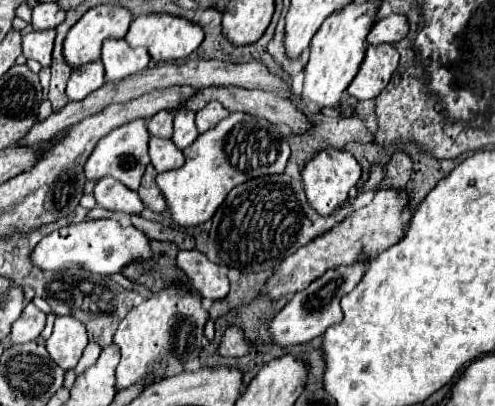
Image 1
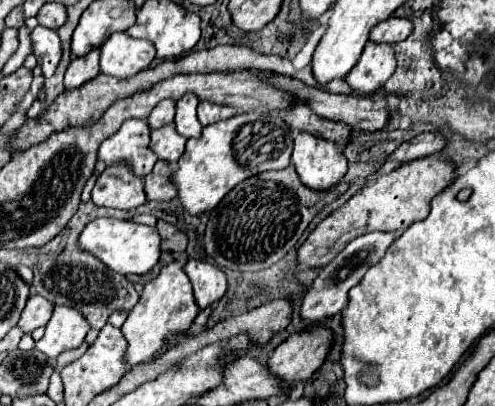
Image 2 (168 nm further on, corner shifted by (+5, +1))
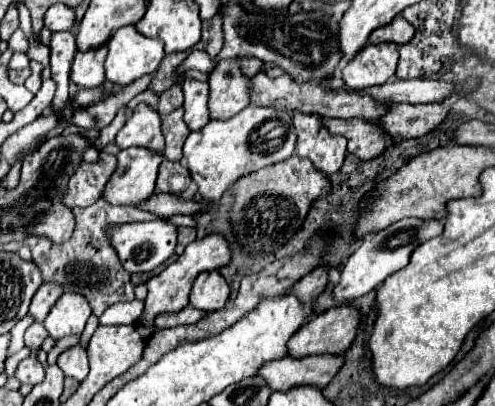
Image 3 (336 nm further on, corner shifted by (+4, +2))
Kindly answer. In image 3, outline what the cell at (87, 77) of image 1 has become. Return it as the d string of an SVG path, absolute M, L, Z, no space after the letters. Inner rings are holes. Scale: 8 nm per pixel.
M108 45L90 49L90 51L78 51L72 63L72 75L70 81L74 81L78 87L98 87L106 81L104 77L104 59L108 53Z

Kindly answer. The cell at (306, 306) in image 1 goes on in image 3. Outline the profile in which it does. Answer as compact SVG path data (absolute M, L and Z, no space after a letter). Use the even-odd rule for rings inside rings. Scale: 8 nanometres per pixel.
M402 219L382 231L370 233L364 237L364 241L360 243L360 247L348 257L346 267L342 269L340 281L334 287L334 299L338 301L352 301L360 295L370 293L372 289L376 289L388 275L404 269L410 261L410 255L416 247L420 247L422 243L426 243L426 239L432 239L434 235L440 235L444 231L444 223L438 219Z

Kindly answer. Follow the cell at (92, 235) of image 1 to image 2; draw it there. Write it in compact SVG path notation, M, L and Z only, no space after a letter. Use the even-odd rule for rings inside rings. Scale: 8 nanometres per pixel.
M95 218L79 236L79 246L117 274L147 274L159 262L159 244L161 238L155 228L117 218Z

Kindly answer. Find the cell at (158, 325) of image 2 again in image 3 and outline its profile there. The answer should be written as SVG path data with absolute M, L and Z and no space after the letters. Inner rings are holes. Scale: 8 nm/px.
M212 233L212 235L206 235L204 239L196 239L192 241L184 255L178 257L178 261L174 261L172 265L168 265L162 273L154 275L146 285L148 285L148 297L146 297L146 309L140 317L140 323L146 323L150 325L152 319L160 313L176 313L180 311L182 307L188 305L188 295L190 295L190 289L192 289L192 283L194 279L204 273L204 271L212 271L214 267L226 267L228 263L232 261L232 251L230 251L230 243L218 235L218 233Z

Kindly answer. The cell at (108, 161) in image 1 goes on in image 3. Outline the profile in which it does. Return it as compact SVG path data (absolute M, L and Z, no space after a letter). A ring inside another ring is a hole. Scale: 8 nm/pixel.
M140 103L126 125L116 135L116 145L120 149L128 149L132 145L136 147L148 147L152 151L164 151L164 139L162 139L162 119L154 107L148 103Z

